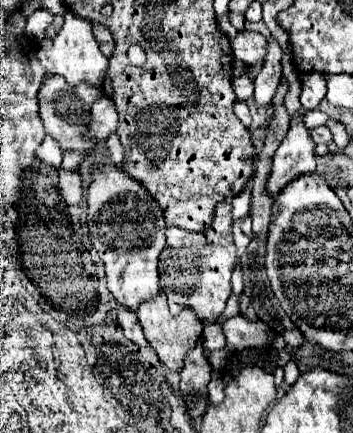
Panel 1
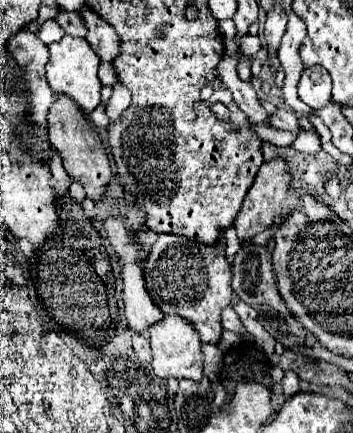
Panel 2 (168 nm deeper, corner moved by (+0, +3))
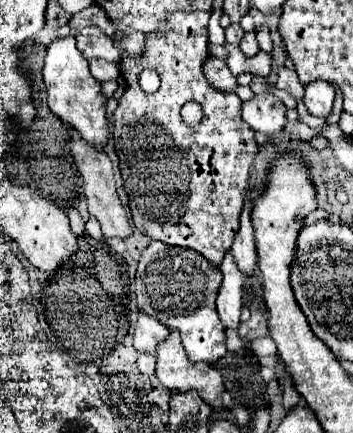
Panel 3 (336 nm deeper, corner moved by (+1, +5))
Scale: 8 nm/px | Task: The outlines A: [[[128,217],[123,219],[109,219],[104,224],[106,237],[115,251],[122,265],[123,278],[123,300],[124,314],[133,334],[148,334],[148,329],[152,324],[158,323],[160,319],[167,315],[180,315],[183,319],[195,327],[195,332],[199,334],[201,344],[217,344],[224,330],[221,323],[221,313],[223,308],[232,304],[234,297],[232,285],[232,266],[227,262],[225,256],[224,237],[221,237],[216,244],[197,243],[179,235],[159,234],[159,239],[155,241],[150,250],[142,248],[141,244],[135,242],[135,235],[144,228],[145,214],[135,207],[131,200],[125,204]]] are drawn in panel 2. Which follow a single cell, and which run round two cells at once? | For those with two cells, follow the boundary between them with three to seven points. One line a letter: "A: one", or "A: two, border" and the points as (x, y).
A: two, border (149, 250), (142, 266), (144, 287), (150, 299), (163, 316)

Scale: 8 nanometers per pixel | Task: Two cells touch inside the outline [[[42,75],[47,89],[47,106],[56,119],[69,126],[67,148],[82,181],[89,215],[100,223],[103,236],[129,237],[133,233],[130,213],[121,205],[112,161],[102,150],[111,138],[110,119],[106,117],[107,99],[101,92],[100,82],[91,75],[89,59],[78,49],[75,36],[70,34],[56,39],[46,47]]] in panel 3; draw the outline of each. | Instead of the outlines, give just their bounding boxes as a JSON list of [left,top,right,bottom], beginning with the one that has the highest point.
[[43,34,111,149],[67,127,133,238]]

